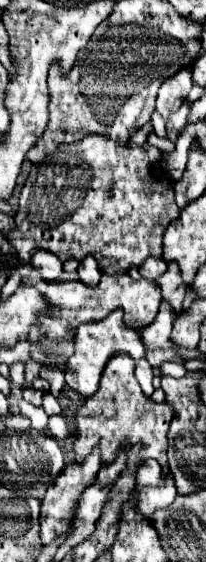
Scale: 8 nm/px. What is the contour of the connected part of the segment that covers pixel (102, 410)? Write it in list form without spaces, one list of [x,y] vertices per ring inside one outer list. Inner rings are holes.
[[[114,355],[100,379],[98,391],[78,407],[74,413],[76,431],[72,433],[72,449],[76,461],[82,463],[94,447],[100,447],[102,463],[110,463],[116,459],[118,449],[130,449],[132,445],[142,445],[142,459],[156,459],[164,473],[168,473],[166,449],[168,449],[168,427],[172,421],[172,405],[170,403],[154,403],[140,391],[140,385],[134,377],[134,363],[128,355]]]

